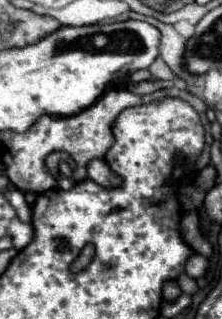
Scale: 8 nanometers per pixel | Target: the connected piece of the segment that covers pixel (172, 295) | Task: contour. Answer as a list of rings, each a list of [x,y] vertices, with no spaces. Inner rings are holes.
[[[168,280],[163,287],[163,299],[167,302],[174,302],[182,293],[180,286],[174,280]]]

